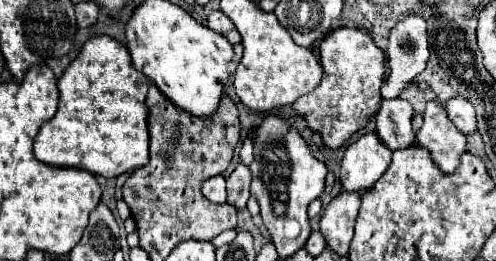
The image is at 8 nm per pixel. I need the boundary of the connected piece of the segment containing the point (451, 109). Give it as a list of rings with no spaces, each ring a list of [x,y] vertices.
[[[454,96],[446,102],[446,112],[450,116],[450,120],[456,124],[456,128],[464,134],[470,134],[476,130],[476,120],[474,120],[474,106],[462,98],[462,96]]]

